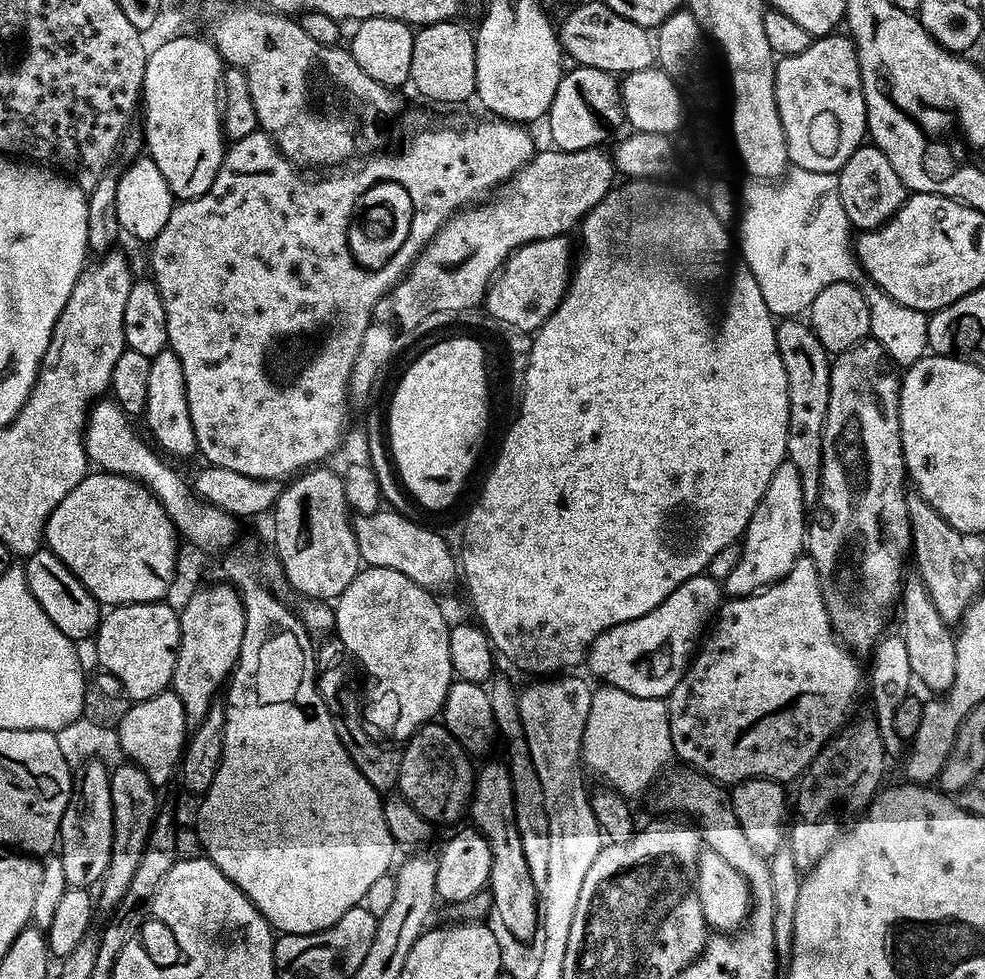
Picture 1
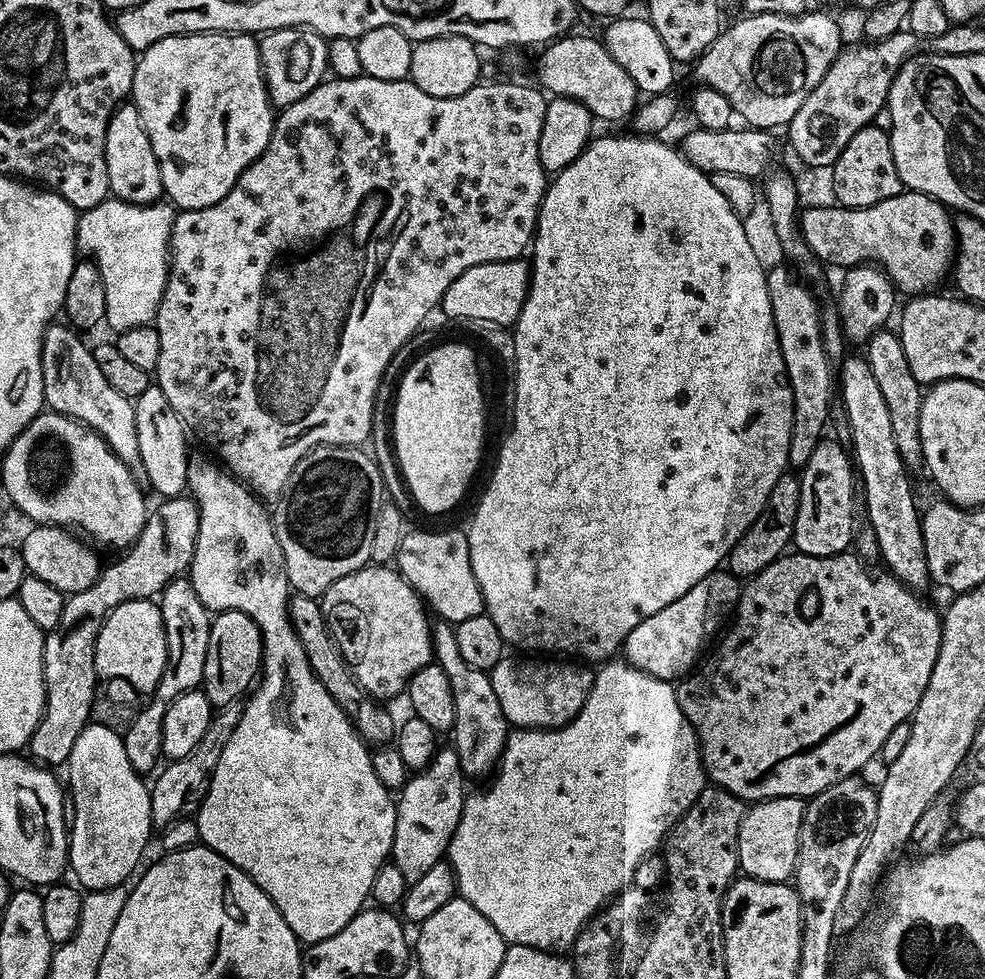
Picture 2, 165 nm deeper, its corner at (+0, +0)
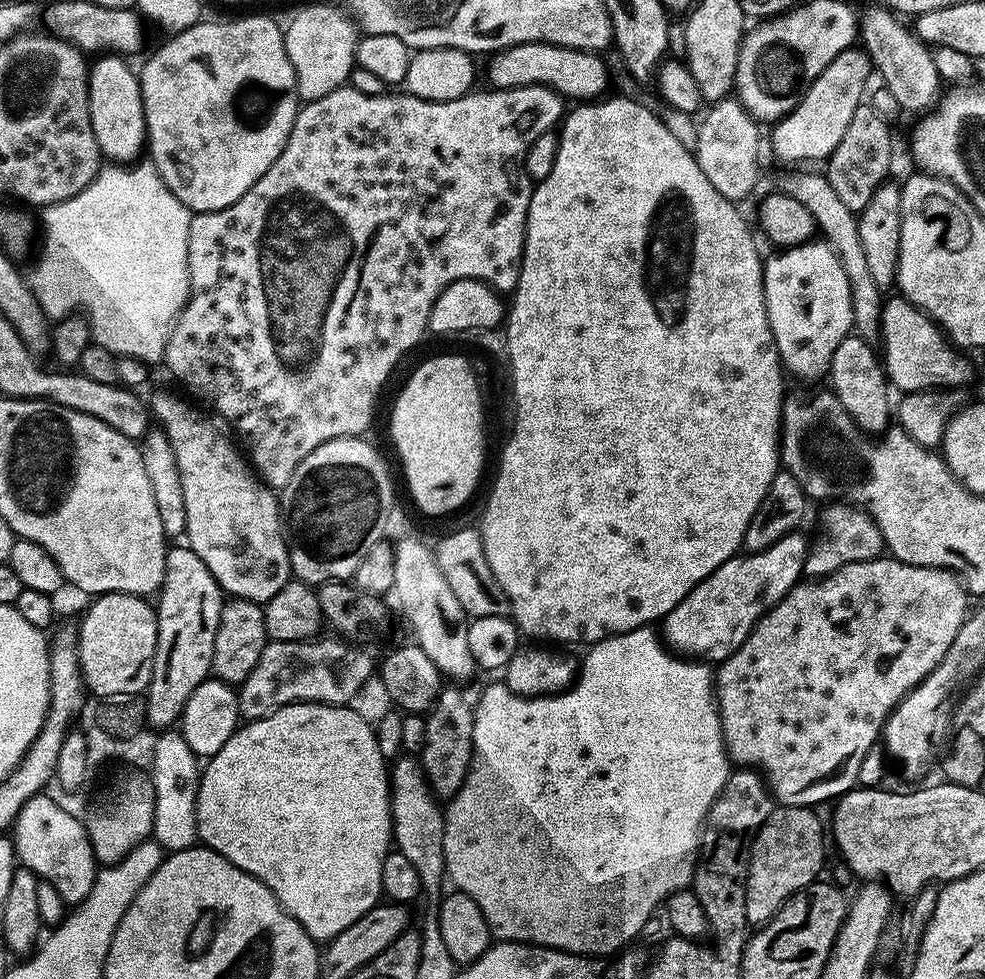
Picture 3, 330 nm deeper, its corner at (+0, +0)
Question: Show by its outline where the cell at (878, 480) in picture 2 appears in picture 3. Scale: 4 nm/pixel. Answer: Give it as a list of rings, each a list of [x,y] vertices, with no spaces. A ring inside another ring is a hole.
[[[850,334],[846,338],[842,338],[842,342],[838,342],[838,350],[834,350],[834,358],[830,358],[830,370],[827,379],[832,380],[830,384],[831,391],[836,393],[838,402],[842,402],[842,406],[846,406],[846,410],[863,432],[869,434],[880,434],[889,427],[890,421],[894,416],[894,400],[888,397],[890,393],[890,385],[888,377],[884,375],[884,365],[881,357],[878,355],[869,341],[864,340],[861,336]]]

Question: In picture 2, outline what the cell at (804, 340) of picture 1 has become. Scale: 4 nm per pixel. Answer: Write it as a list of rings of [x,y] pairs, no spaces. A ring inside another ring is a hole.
[[[821,439],[814,454],[810,454],[810,462],[806,462],[798,476],[800,501],[792,544],[795,551],[807,556],[836,556],[849,551],[858,531],[858,473],[854,460],[849,449],[839,439],[828,439]]]

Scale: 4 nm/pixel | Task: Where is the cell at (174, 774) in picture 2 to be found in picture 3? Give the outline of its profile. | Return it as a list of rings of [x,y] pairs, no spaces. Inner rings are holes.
[[[323,636],[310,640],[272,640],[264,645],[262,658],[258,658],[254,670],[250,670],[248,677],[238,686],[238,706],[245,721],[266,718],[287,704],[350,704],[359,688],[373,677],[374,660],[372,664],[371,654],[360,648],[348,648],[347,639]]]

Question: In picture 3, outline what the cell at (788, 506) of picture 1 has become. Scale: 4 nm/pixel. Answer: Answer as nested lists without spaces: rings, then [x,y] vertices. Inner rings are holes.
[[[809,242],[777,251],[763,261],[764,297],[780,363],[789,377],[824,380],[838,342],[853,331],[852,291],[842,262],[826,242]]]

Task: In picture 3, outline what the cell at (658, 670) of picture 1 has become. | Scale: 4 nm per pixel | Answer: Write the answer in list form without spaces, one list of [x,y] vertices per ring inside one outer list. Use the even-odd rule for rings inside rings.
[[[794,531],[774,546],[761,552],[731,556],[714,574],[710,574],[662,621],[662,640],[673,653],[701,662],[719,662],[730,658],[754,630],[759,620],[804,576],[804,563],[810,540]]]

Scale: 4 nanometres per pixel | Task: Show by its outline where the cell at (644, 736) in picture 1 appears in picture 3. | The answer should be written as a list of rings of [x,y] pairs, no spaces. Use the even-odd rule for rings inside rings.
[[[652,626],[635,628],[629,632],[623,632],[617,636],[607,636],[604,640],[591,645],[588,652],[579,661],[578,675],[574,683],[567,691],[559,692],[556,695],[548,696],[517,696],[514,690],[507,687],[504,682],[498,684],[488,684],[484,688],[484,693],[477,700],[474,700],[474,738],[472,739],[472,761],[468,767],[466,778],[462,786],[457,790],[455,796],[447,801],[444,815],[444,834],[445,834],[445,866],[447,868],[447,879],[456,883],[453,884],[459,891],[465,892],[482,910],[486,918],[488,928],[491,930],[493,937],[500,942],[515,942],[518,944],[537,944],[543,948],[556,948],[560,952],[574,952],[578,956],[589,958],[611,957],[621,950],[627,949],[628,944],[644,927],[648,924],[648,919],[656,912],[656,907],[663,905],[668,897],[676,891],[682,891],[683,888],[689,887],[693,883],[696,875],[696,865],[700,858],[702,847],[702,837],[704,834],[704,821],[708,818],[710,806],[718,798],[718,794],[726,786],[728,774],[730,771],[730,757],[728,747],[724,744],[724,731],[720,721],[720,710],[716,707],[716,690],[714,687],[714,672],[707,663],[701,662],[695,658],[681,658],[673,654],[662,643],[657,629]]]

